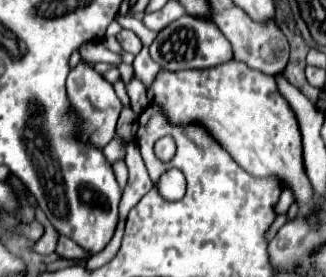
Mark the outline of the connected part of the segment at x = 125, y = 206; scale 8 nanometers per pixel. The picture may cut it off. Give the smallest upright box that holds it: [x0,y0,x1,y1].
[119,142,153,218]

